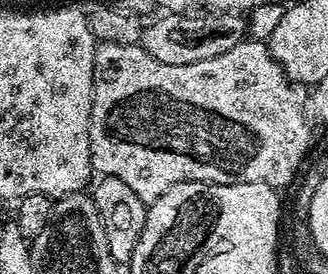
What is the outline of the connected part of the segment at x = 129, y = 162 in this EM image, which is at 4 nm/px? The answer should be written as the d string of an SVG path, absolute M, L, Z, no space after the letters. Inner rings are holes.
M247 38L228 49L228 53L220 53L220 57L208 57L208 61L192 61L192 65L164 65L164 61L156 61L156 57L148 54L138 43L98 43L94 48L90 166L99 176L120 177L120 181L127 183L132 188L132 193L136 193L136 197L140 197L147 205L156 202L162 194L178 183L263 183L275 189L283 189L282 187L288 186L293 179L293 183L295 182L304 163L302 158L310 151L309 122L311 123L308 118L307 88L294 83L286 76L265 42Z

